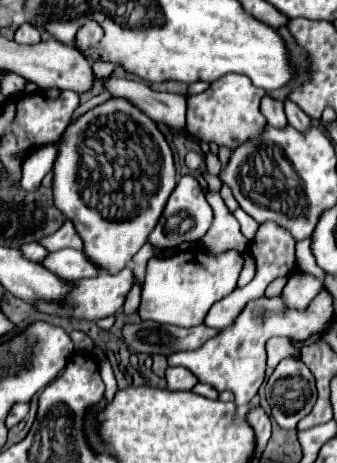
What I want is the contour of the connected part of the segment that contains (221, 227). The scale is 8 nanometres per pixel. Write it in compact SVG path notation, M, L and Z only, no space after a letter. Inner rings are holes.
M206 189L206 199L208 199L210 207L214 209L214 223L212 223L210 231L206 233L206 237L202 239L202 249L208 251L210 255L220 255L222 251L228 251L228 249L244 253L248 249L250 241L242 235L240 223L224 205L220 191Z

